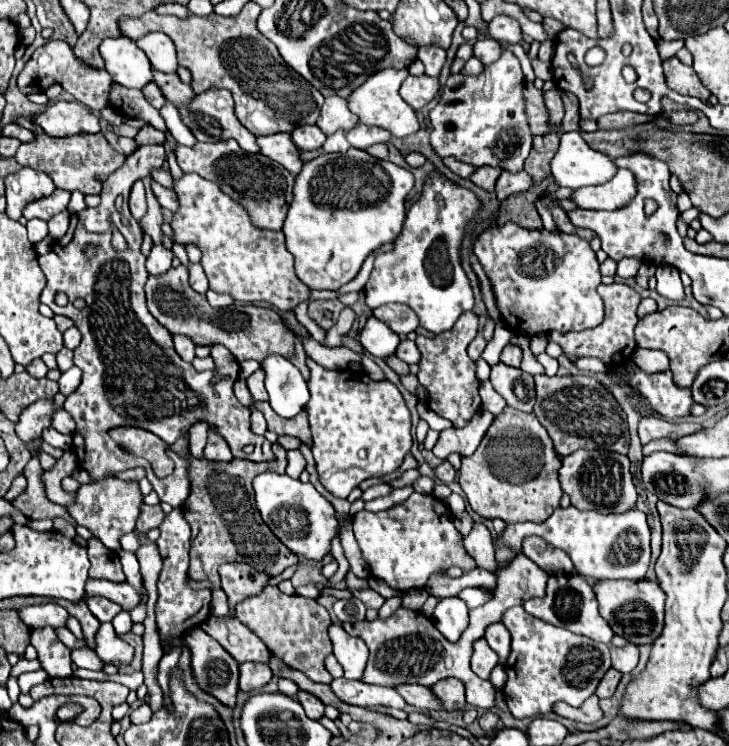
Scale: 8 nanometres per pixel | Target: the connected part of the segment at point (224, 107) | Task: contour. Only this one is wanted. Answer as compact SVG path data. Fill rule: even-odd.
M210 89L210 91L204 91L198 97L194 97L194 101L190 101L188 105L180 105L178 109L182 113L184 123L192 129L192 133L196 135L198 141L216 143L220 139L236 139L244 151L260 153L260 145L256 143L256 135L252 135L238 121L236 113L234 113L234 99L232 99L232 93L228 89Z

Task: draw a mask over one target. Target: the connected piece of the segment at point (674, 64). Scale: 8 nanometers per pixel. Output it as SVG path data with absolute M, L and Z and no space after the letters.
M670 57L670 59L662 61L662 69L664 69L664 77L666 77L666 83L670 89L674 89L682 95L698 97L704 103L710 99L712 93L700 83L694 69L684 65L678 57Z

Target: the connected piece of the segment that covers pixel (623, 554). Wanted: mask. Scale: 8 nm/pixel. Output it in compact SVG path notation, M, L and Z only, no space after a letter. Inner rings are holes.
M574 505L556 507L554 513L542 523L514 523L506 525L504 533L494 537L494 547L510 547L516 555L522 553L522 543L528 537L540 537L546 543L560 547L574 563L576 573L592 579L642 579L648 571L650 561L650 529L646 515L640 509L630 509L626 513L598 513L598 511L580 511Z

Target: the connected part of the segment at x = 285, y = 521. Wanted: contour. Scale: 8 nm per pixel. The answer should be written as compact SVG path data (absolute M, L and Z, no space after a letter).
M260 473L254 481L256 507L262 513L264 523L270 531L298 557L320 561L330 553L332 539L336 537L338 521L332 503L322 497L312 483L302 483L300 479L292 479L288 475L278 473Z

